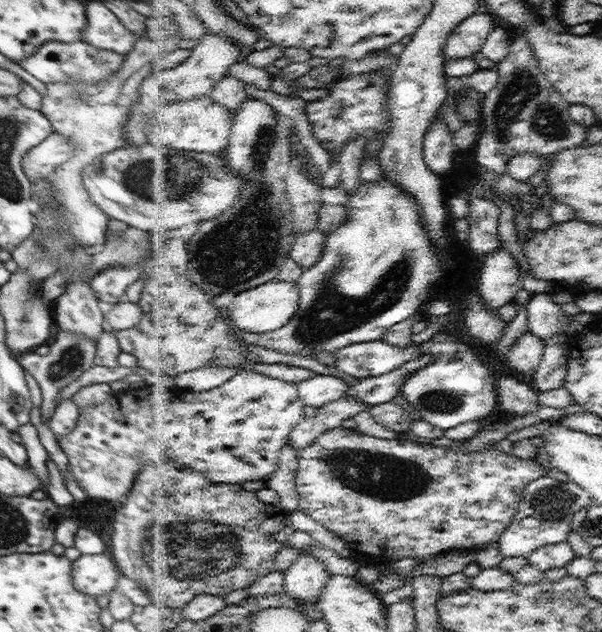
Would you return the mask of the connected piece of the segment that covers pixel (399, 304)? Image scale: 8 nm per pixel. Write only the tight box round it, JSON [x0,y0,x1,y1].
[247,172,443,357]

